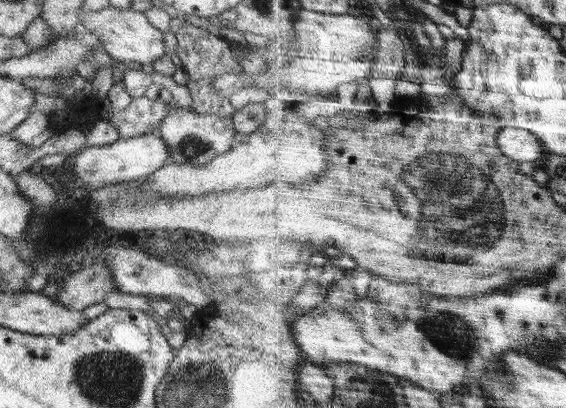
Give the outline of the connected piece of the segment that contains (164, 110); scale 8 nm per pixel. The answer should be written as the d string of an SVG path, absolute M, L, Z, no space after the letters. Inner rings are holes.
M145 96L135 97L125 110L114 110L114 116L107 122L119 130L120 138L131 138L156 132L171 112L169 103L150 100Z

